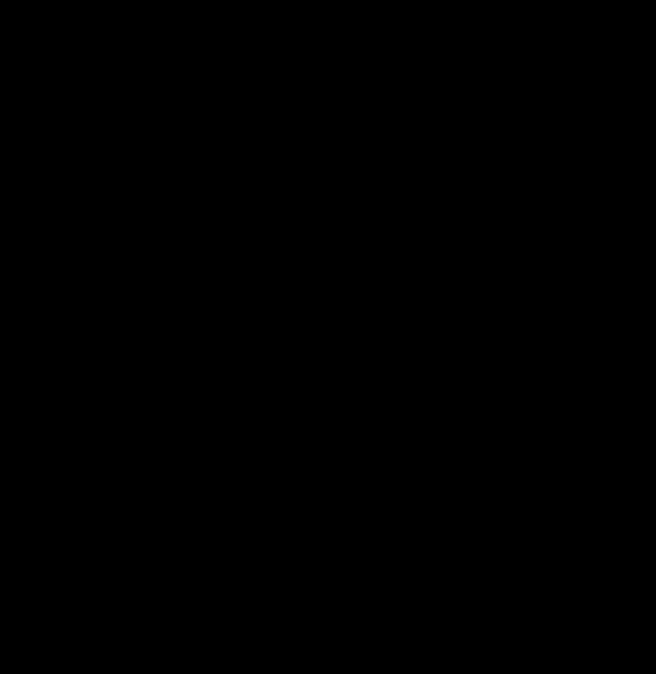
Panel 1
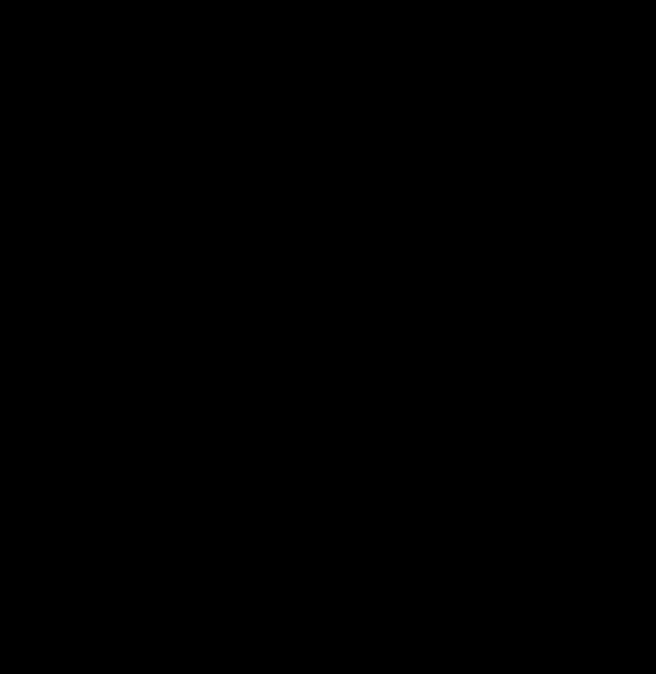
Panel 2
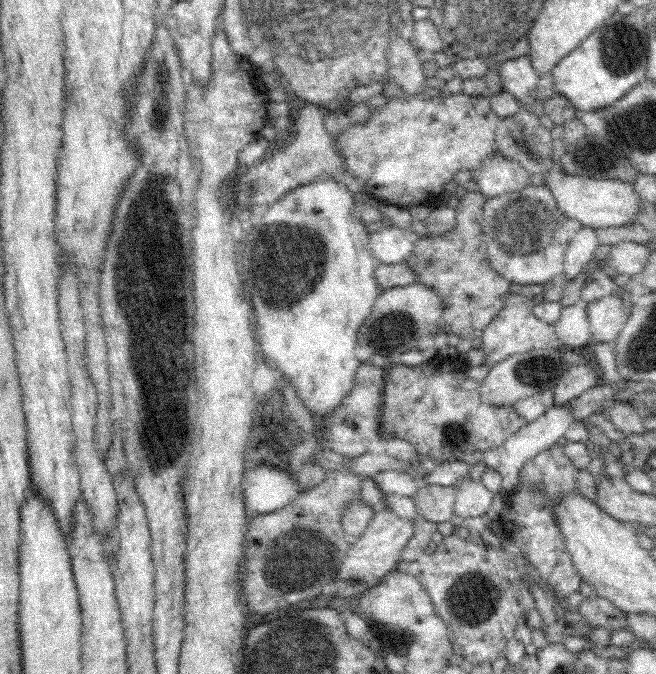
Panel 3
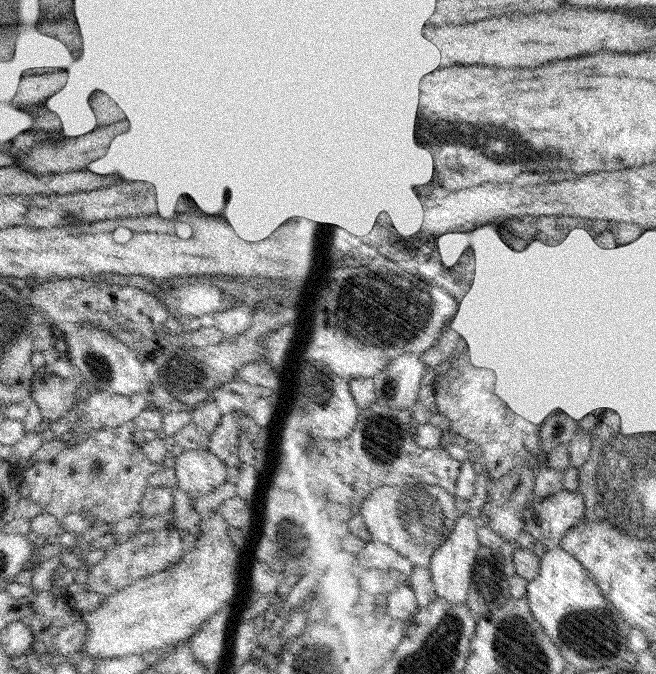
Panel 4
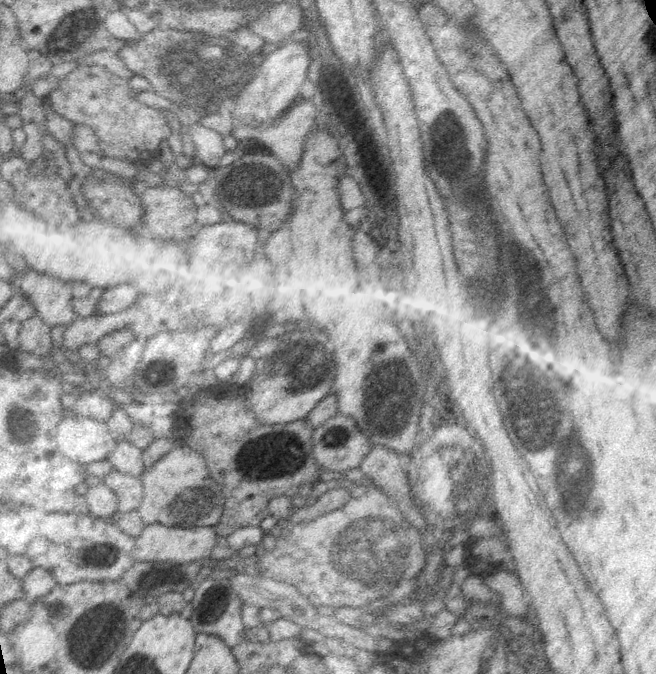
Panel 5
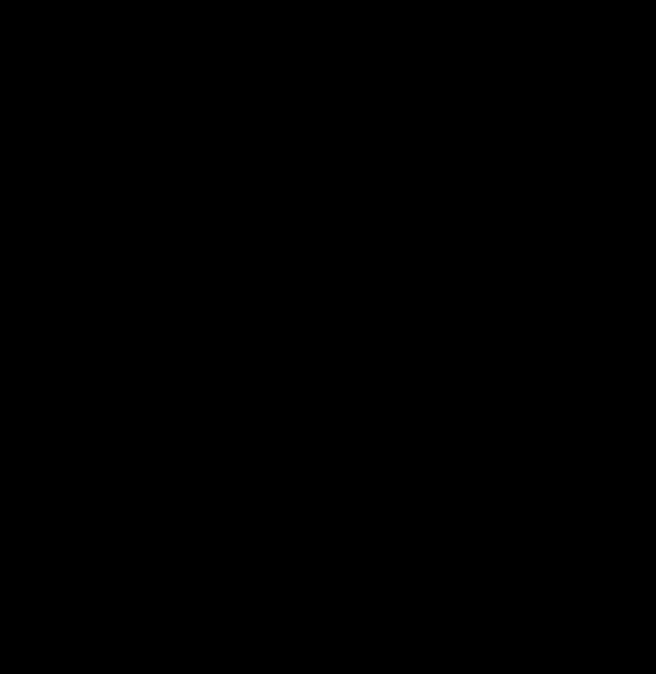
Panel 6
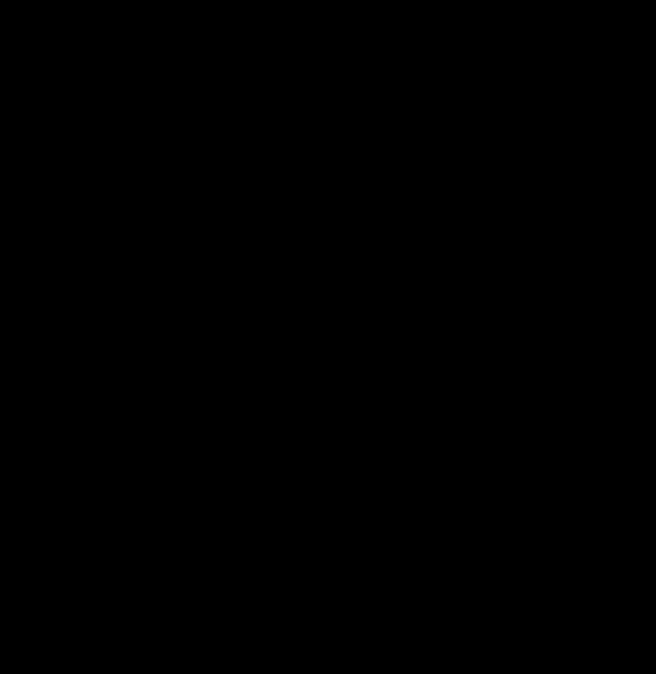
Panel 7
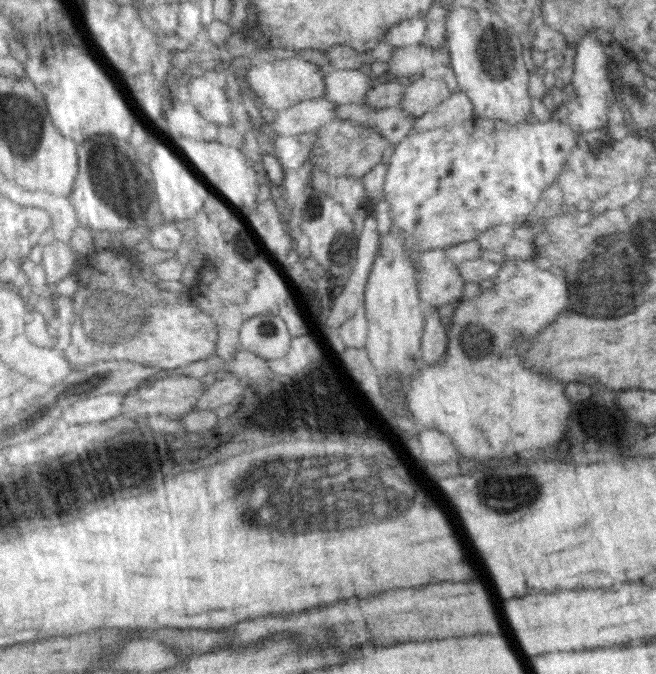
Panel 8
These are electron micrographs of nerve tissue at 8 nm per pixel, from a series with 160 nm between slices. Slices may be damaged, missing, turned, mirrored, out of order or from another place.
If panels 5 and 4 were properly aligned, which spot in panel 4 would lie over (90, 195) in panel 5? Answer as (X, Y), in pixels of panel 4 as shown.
(162, 527)

